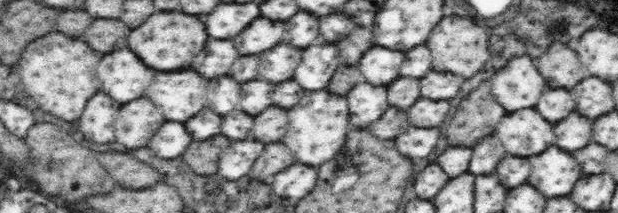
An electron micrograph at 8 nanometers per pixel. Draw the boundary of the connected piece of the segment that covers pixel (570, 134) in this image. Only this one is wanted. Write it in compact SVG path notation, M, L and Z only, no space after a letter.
M577 112L569 114L563 122L555 124L555 144L563 150L579 150L589 144L591 122Z

